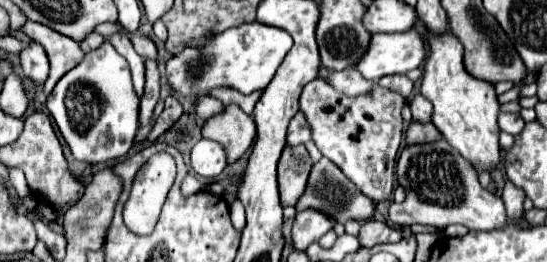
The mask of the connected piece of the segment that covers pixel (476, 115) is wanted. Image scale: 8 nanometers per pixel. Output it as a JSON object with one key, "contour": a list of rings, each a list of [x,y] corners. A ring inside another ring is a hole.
{"contour":[[[427,34],[431,52],[425,60],[423,80],[421,80],[421,94],[433,104],[433,124],[443,134],[443,138],[473,162],[477,172],[491,172],[501,162],[501,148],[499,148],[499,102],[493,84],[485,80],[477,80],[467,74],[463,66],[463,46],[451,34],[433,36]]]}

